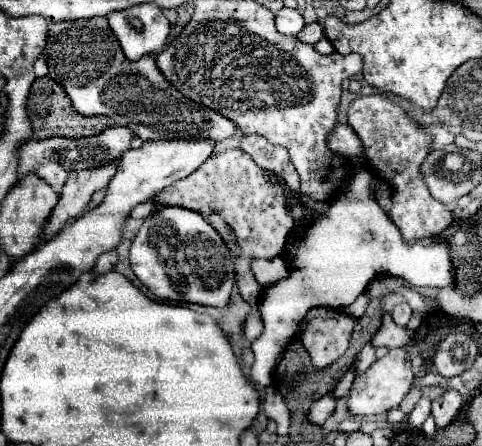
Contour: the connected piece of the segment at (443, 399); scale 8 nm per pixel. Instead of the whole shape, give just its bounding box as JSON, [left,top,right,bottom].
[432,390,462,428]

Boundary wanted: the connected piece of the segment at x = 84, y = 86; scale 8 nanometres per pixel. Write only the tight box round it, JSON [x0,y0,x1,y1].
[48,18,236,142]

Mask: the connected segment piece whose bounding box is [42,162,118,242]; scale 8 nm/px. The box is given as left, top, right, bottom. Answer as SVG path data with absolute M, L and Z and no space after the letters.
M112 162L106 166L72 172L68 176L64 190L58 198L58 206L52 210L52 216L44 228L44 236L42 236L44 242L48 238L52 238L54 234L58 234L62 230L62 226L66 226L70 220L78 218L84 212L92 194L96 190L104 190L108 186L108 182L112 180L112 176L116 172L116 166L118 164Z

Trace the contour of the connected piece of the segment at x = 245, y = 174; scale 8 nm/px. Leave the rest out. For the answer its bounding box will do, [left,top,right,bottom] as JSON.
[152,148,294,342]

